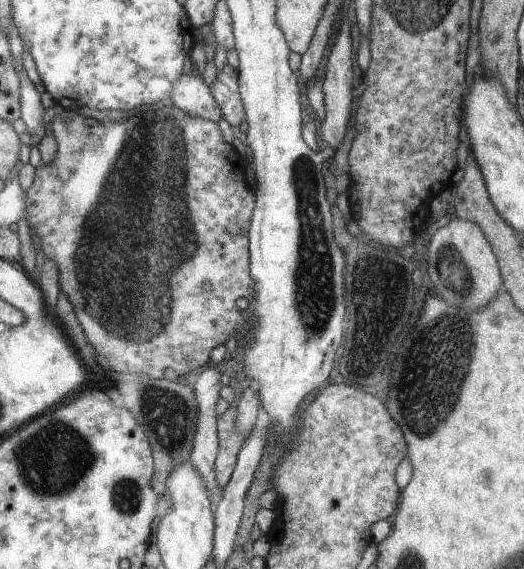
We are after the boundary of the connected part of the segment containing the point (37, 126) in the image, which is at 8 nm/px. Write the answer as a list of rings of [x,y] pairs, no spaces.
[[[23,68],[23,72],[21,73],[21,92],[22,92],[22,120],[27,126],[28,133],[37,133],[42,139],[46,134],[44,130],[44,105],[42,105],[42,91],[36,87],[36,85],[30,81],[28,78],[28,73],[25,72]]]

